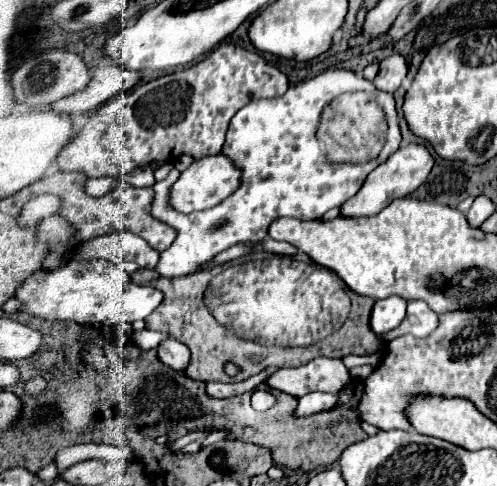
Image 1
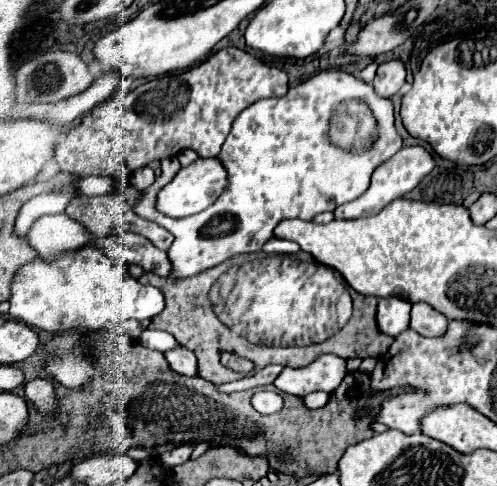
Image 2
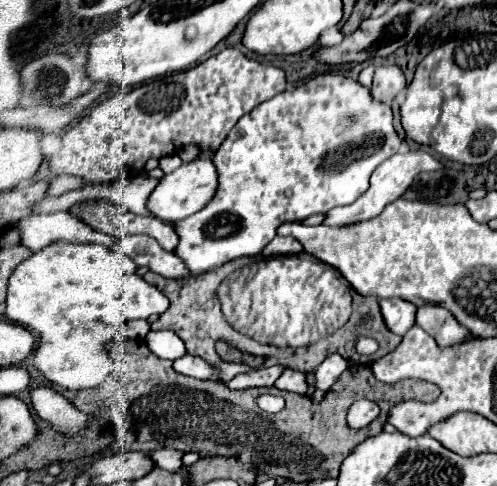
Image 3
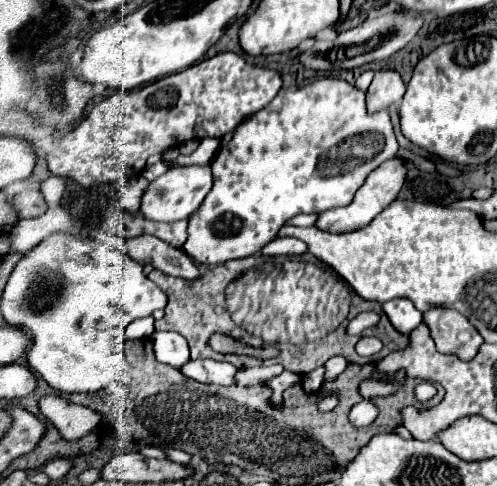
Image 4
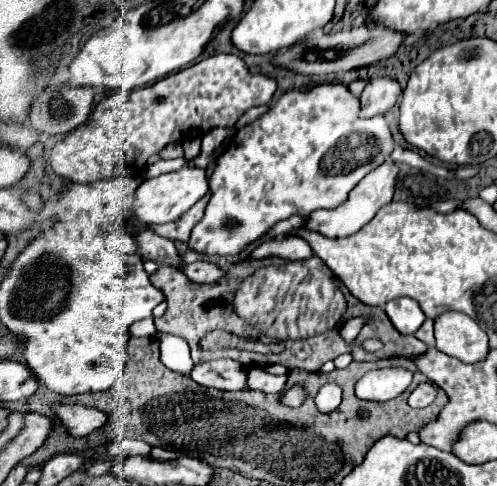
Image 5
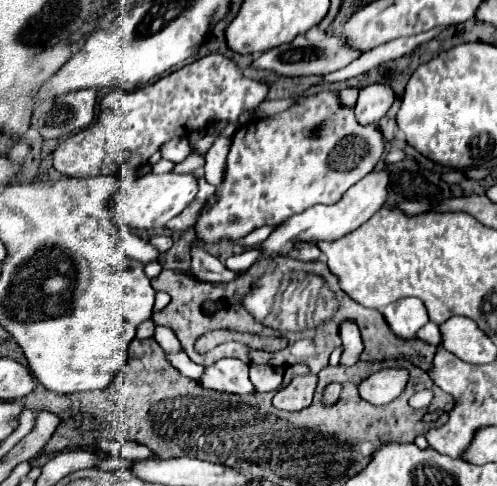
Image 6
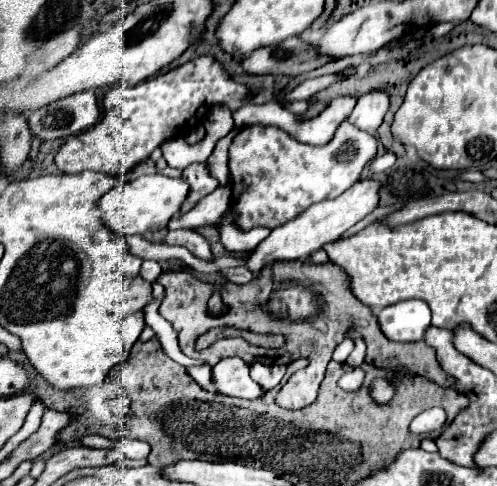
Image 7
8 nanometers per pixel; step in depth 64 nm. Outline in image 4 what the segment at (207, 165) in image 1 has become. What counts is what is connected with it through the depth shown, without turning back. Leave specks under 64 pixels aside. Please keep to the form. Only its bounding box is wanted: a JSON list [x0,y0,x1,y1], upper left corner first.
[140,166,212,222]

